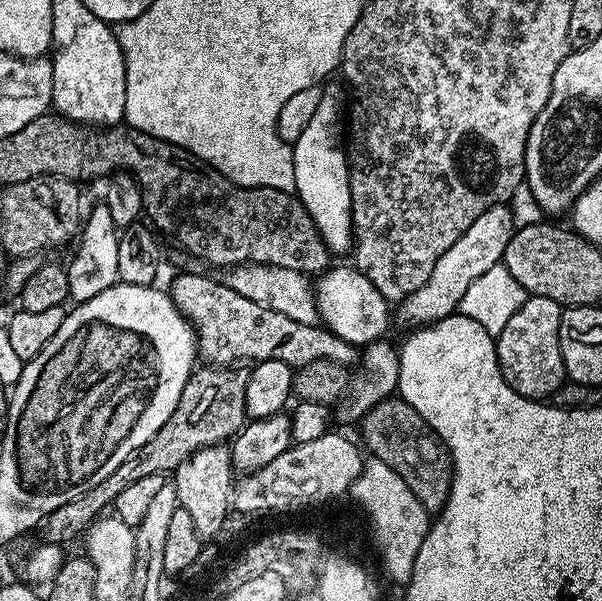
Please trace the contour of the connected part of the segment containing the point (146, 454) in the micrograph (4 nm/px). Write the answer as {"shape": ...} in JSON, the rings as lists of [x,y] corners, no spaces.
{"shape":[[[202,365],[191,371],[172,417],[168,417],[168,421],[164,421],[164,425],[156,429],[152,441],[145,443],[135,455],[130,455],[119,467],[112,469],[112,473],[108,473],[108,477],[100,481],[100,485],[92,485],[88,493],[53,511],[44,523],[45,542],[66,545],[69,539],[76,538],[78,534],[79,538],[95,519],[107,509],[113,508],[116,497],[120,497],[121,491],[128,489],[132,481],[140,481],[140,477],[153,475],[165,476],[187,459],[191,459],[200,449],[217,447],[233,440],[248,422],[244,405],[248,374],[245,370],[241,371],[242,369],[238,365]]]}

